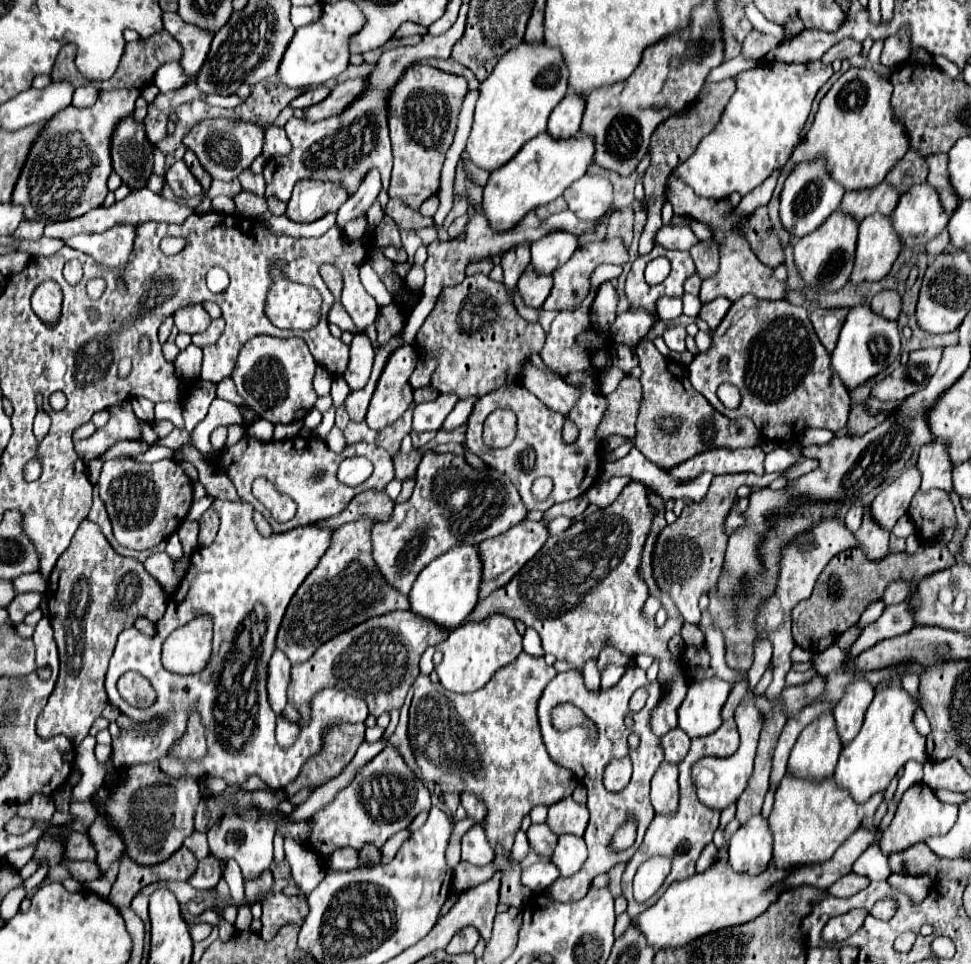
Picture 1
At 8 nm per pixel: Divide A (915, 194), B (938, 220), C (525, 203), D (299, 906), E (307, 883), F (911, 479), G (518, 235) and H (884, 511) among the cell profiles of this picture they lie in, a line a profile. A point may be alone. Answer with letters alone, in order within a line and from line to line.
A B
C
D
E
F H
G

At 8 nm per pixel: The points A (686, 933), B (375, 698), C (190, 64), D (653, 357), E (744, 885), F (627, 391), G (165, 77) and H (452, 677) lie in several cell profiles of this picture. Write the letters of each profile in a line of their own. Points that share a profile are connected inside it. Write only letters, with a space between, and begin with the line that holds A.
A E
B
C
D
F
G
H

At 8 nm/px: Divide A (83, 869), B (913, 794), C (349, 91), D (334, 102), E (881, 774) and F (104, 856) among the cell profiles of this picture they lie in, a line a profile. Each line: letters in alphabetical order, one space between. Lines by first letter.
A
B
C D
E
F

